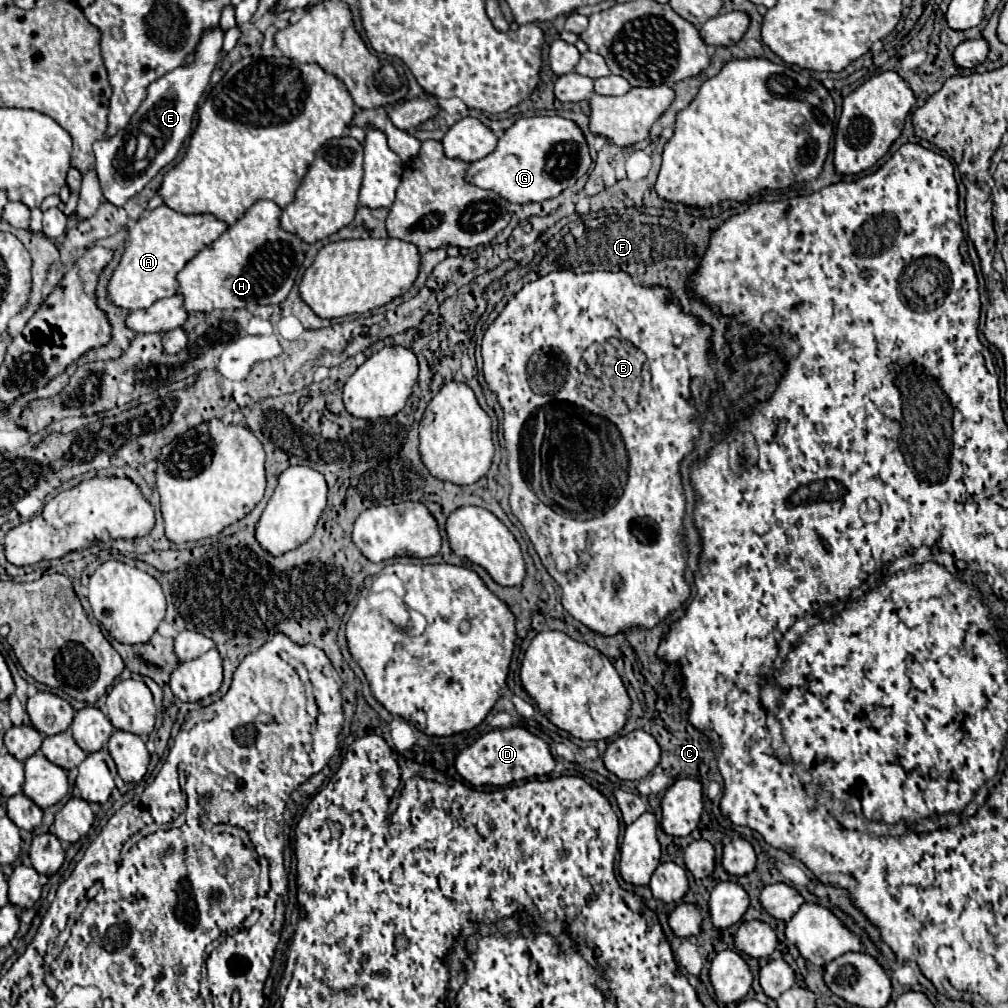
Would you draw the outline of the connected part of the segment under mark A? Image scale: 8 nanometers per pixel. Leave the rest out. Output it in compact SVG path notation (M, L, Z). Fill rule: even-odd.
M162 205L154 211L142 215L130 229L128 229L128 247L122 255L120 265L116 267L110 285L108 297L114 305L124 309L144 309L150 307L154 301L172 297L178 293L178 271L204 247L214 243L230 225L210 217L208 213L202 215L182 215L174 213L174 209Z

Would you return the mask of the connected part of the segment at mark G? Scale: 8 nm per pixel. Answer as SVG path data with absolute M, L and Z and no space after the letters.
M528 117L528 119L518 119L508 131L504 131L504 135L498 139L498 147L490 155L470 163L466 181L482 189L492 189L512 203L544 201L556 197L566 187L572 187L576 179L580 179L588 171L590 163L592 159L590 159L586 137L574 121L566 117Z

